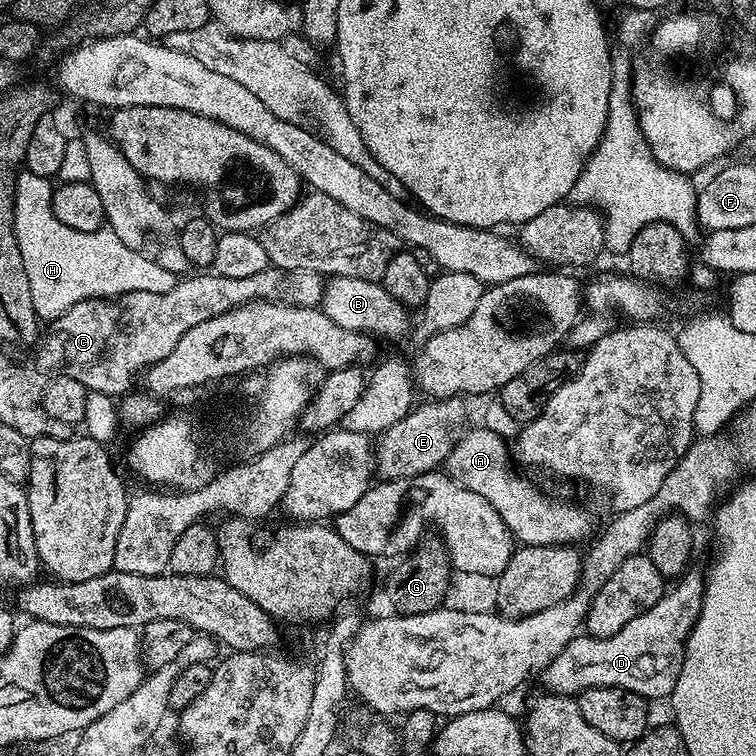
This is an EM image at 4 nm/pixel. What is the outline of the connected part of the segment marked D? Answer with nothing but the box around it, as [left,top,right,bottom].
[542,570,705,702]

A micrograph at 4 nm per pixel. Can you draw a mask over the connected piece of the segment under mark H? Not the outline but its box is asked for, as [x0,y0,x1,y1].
[16,170,178,322]

